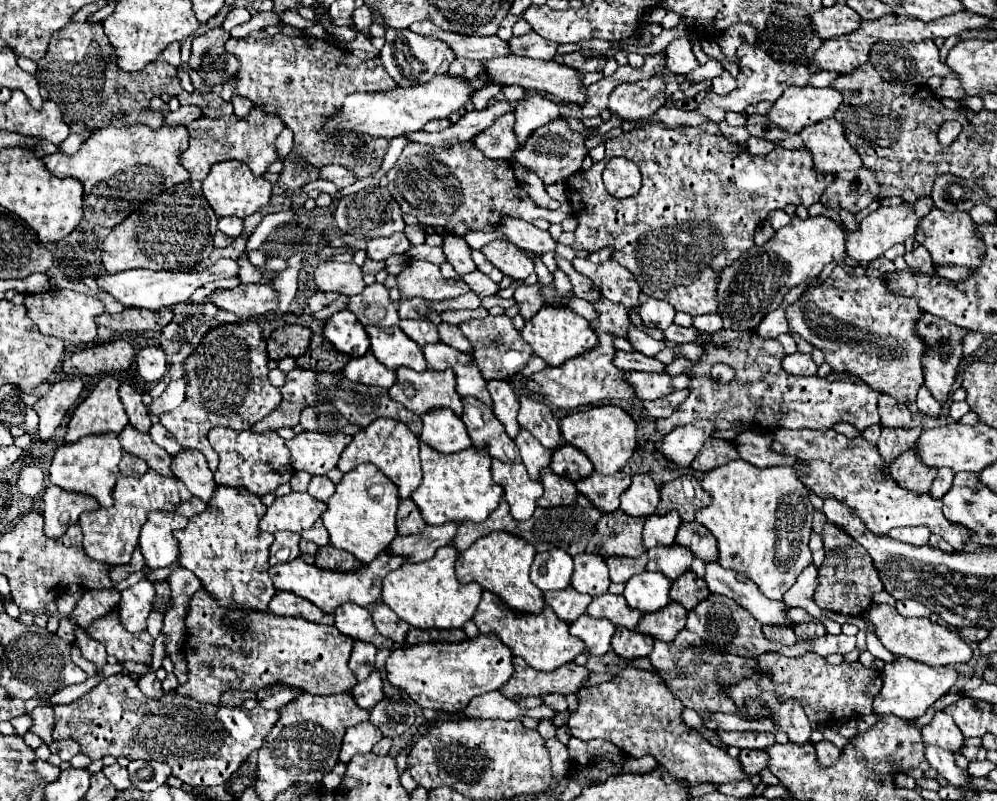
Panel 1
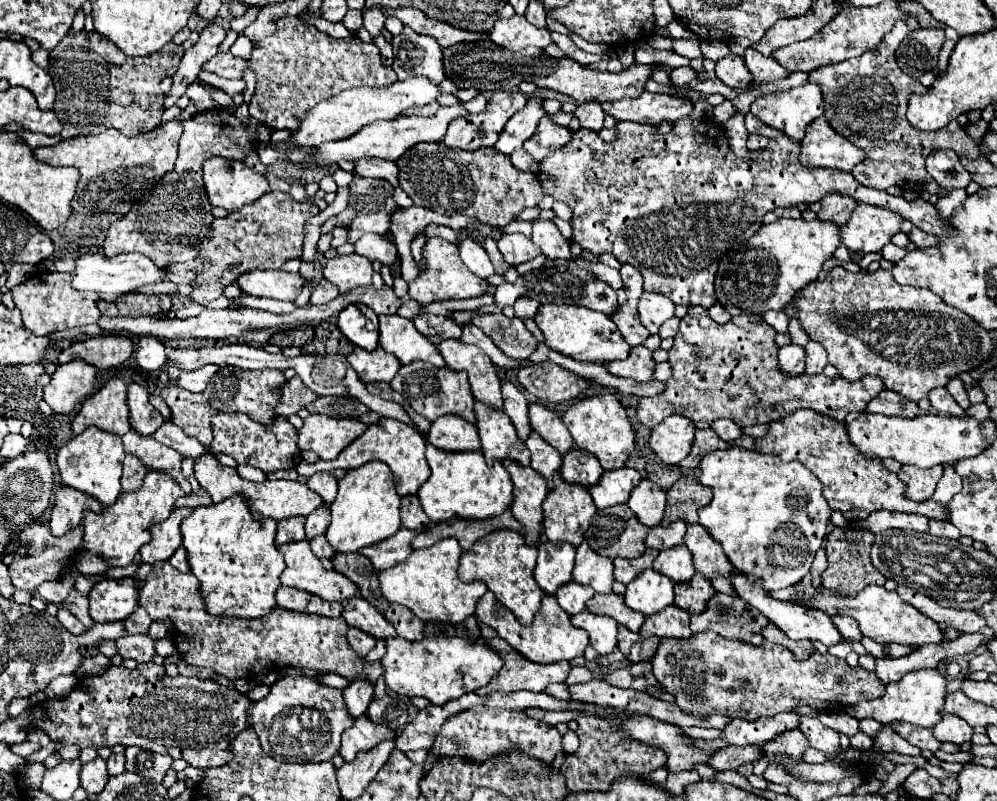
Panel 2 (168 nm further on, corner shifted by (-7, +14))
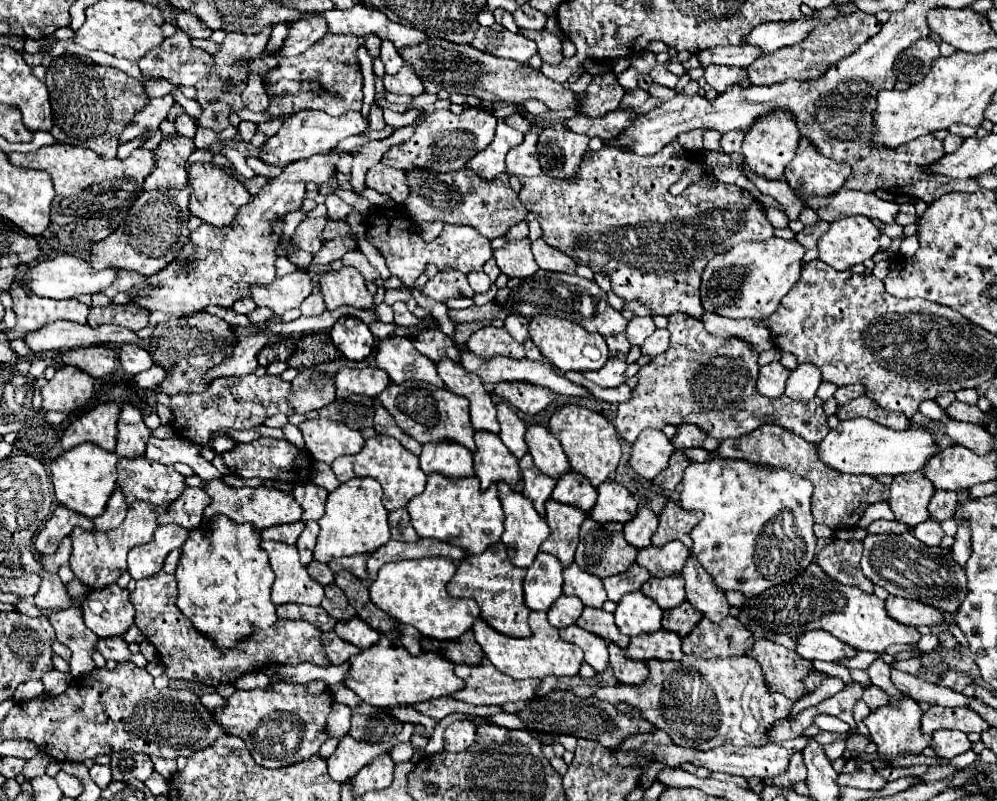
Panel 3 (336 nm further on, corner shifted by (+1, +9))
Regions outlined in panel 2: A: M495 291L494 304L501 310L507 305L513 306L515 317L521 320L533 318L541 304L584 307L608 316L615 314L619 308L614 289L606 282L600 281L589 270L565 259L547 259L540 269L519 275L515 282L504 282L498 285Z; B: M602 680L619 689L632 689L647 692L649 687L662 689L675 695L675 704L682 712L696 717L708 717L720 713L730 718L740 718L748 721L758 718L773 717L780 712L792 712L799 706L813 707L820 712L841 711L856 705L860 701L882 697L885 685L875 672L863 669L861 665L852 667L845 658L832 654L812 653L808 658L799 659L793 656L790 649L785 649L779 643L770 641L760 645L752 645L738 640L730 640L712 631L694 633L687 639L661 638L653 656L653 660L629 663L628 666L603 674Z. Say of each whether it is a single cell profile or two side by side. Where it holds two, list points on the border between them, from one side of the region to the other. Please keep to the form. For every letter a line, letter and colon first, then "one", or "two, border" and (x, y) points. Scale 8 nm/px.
A: two, border (540, 304), (534, 298), (521, 296), (513, 305)
B: two, border (652, 661), (652, 674), (665, 690)

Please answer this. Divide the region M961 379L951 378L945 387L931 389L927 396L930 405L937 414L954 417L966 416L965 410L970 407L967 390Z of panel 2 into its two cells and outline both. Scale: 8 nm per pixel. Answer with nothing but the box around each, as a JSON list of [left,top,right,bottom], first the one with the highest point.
[[945,377,971,410],[927,387,966,417]]

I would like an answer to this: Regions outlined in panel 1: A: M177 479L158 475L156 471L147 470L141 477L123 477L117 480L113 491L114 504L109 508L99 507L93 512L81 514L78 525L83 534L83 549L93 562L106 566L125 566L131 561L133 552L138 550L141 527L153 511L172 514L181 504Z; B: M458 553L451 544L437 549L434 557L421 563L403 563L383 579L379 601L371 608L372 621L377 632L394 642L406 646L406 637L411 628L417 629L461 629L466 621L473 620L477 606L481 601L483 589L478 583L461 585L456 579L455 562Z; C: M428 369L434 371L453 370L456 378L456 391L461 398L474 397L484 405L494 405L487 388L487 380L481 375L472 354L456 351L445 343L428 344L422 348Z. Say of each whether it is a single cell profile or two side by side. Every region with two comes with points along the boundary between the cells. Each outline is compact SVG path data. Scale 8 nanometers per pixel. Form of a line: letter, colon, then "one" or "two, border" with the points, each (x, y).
A: one
B: two, border (379, 601), (388, 606), (399, 618), (412, 627)
C: one

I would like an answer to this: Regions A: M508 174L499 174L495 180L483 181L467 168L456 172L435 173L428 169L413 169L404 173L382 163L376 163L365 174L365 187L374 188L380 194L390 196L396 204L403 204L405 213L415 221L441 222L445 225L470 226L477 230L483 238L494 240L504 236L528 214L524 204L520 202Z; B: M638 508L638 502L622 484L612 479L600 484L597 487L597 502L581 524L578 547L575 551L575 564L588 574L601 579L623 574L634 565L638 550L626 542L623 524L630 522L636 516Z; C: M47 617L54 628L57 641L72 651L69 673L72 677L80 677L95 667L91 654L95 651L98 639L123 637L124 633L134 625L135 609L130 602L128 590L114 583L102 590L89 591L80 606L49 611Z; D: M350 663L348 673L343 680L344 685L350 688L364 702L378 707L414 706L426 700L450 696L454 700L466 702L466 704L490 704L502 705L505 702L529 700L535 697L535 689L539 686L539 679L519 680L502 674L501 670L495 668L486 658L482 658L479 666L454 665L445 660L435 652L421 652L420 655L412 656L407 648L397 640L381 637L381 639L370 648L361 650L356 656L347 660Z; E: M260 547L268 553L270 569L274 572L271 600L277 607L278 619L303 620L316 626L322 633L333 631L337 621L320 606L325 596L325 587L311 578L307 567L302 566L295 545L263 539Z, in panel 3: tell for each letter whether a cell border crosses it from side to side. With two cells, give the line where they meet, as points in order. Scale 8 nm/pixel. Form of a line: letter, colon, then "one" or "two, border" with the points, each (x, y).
A: two, border (407, 173), (406, 181), (409, 191), (403, 203)
B: two, border (587, 516), (601, 522), (618, 521), (622, 525)
C: two, border (80, 606), (85, 625), (98, 638)
D: two, border (455, 665), (453, 671), (464, 685), (461, 689), (448, 695)
E: two, border (276, 606), (286, 602), (319, 606)

